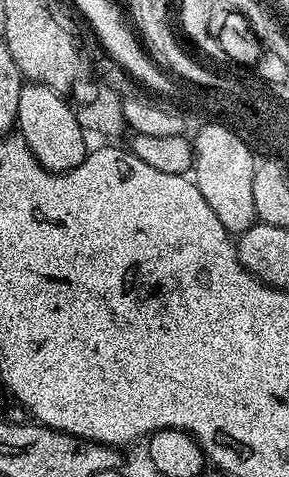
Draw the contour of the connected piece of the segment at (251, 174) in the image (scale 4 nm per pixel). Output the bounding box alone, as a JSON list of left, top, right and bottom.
[191,128,257,236]

